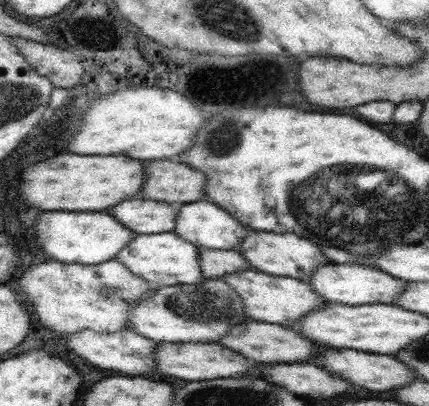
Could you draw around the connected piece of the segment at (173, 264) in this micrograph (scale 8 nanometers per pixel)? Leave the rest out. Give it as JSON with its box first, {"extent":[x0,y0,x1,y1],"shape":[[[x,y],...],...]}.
{"extent":[117,232,204,286],"shape":[[[159,232],[158,234],[136,234],[130,242],[118,253],[117,261],[121,262],[134,276],[142,277],[146,282],[156,286],[172,286],[181,284],[196,284],[204,278],[201,271],[199,247],[182,240],[177,233]]]}

